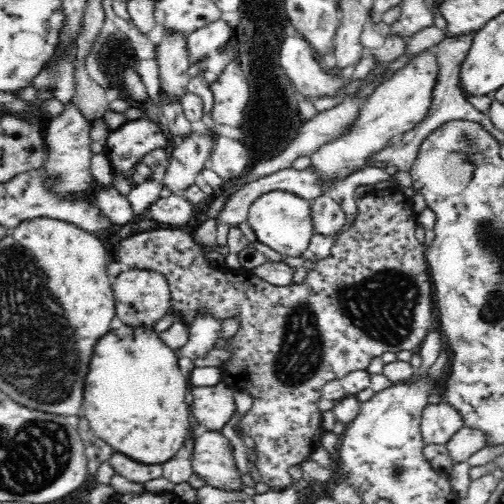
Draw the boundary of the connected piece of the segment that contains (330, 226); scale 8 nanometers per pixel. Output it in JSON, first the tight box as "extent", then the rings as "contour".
{"extent":[311,196,344,234],"contour":[[[318,196],[311,202],[314,230],[320,234],[336,234],[344,224],[344,211],[330,196]]]}

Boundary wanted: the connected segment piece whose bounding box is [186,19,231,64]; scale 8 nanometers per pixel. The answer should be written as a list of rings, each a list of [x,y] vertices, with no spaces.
[[[218,19],[186,34],[186,37],[188,37],[191,64],[198,58],[213,54],[217,48],[224,47],[231,38],[231,32],[224,20]]]

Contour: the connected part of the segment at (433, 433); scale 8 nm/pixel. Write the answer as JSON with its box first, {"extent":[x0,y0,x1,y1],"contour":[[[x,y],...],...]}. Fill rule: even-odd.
{"extent":[421,402,466,446],"contour":[[[447,402],[428,404],[422,410],[421,433],[425,446],[446,446],[456,432],[464,427],[466,423],[462,413]]]}

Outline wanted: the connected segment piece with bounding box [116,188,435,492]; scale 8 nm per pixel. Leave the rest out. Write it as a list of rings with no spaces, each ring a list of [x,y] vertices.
[[[389,188],[386,190],[373,190],[370,194],[366,194],[364,198],[360,198],[359,200],[356,200],[357,206],[358,206],[358,216],[355,220],[355,223],[345,232],[340,233],[336,238],[336,243],[334,244],[334,247],[332,248],[332,253],[330,254],[329,258],[326,258],[325,260],[318,261],[314,268],[306,274],[306,277],[301,281],[298,282],[294,279],[294,282],[292,284],[289,284],[288,286],[274,286],[272,284],[268,284],[265,280],[262,280],[261,278],[258,278],[257,276],[254,276],[253,273],[250,271],[240,271],[240,267],[237,265],[229,265],[225,268],[211,268],[209,264],[206,263],[205,258],[205,252],[206,248],[202,246],[201,244],[197,243],[193,240],[193,236],[191,233],[181,231],[179,229],[154,229],[151,231],[144,231],[137,234],[132,235],[131,237],[126,238],[126,240],[122,240],[119,250],[117,251],[116,255],[116,261],[120,263],[124,269],[130,268],[130,269],[138,269],[140,271],[145,270],[153,270],[158,271],[162,273],[163,275],[166,275],[166,279],[168,279],[168,285],[170,285],[170,296],[172,299],[172,309],[175,310],[179,316],[179,320],[182,320],[184,324],[188,325],[191,323],[191,320],[193,319],[193,314],[197,313],[198,311],[210,311],[212,312],[212,315],[214,317],[218,317],[220,319],[228,318],[229,316],[233,315],[239,315],[239,318],[241,318],[242,327],[238,331],[237,335],[235,336],[235,339],[233,340],[233,346],[235,346],[235,355],[232,357],[231,361],[228,361],[224,363],[224,368],[222,368],[222,380],[226,381],[230,387],[233,389],[235,388],[241,388],[245,389],[250,392],[250,394],[253,397],[254,404],[253,408],[247,412],[247,414],[243,417],[241,420],[241,428],[243,428],[243,431],[252,438],[255,442],[255,451],[257,454],[257,468],[258,468],[258,474],[260,475],[260,481],[264,482],[266,486],[268,486],[268,490],[270,492],[284,492],[284,490],[288,490],[288,488],[292,488],[292,485],[295,483],[295,480],[292,478],[292,476],[288,473],[287,468],[291,464],[300,464],[303,461],[310,460],[309,454],[311,450],[315,446],[319,446],[320,440],[324,434],[324,428],[321,426],[322,424],[322,412],[320,411],[320,408],[318,407],[318,400],[320,400],[321,397],[321,391],[322,388],[325,386],[327,382],[330,382],[331,380],[338,380],[341,379],[345,374],[350,374],[350,372],[354,372],[356,370],[367,370],[368,366],[370,366],[370,360],[372,358],[376,358],[376,356],[382,356],[384,352],[400,352],[400,350],[411,350],[416,351],[418,349],[418,346],[421,344],[421,342],[426,338],[426,335],[428,334],[428,331],[432,328],[430,328],[430,320],[434,322],[434,318],[432,318],[432,312],[434,312],[434,305],[435,301],[432,298],[432,282],[430,278],[428,263],[426,261],[426,254],[425,254],[425,244],[420,242],[420,240],[416,239],[416,236],[414,235],[414,230],[416,230],[417,226],[417,216],[418,214],[414,212],[414,204],[412,199],[409,199],[404,194],[397,192],[394,190],[394,188]]]

